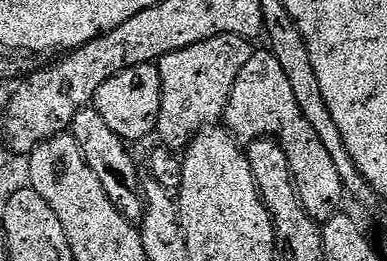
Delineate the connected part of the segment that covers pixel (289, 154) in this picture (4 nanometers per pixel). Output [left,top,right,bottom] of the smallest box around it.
[223,50,346,225]

